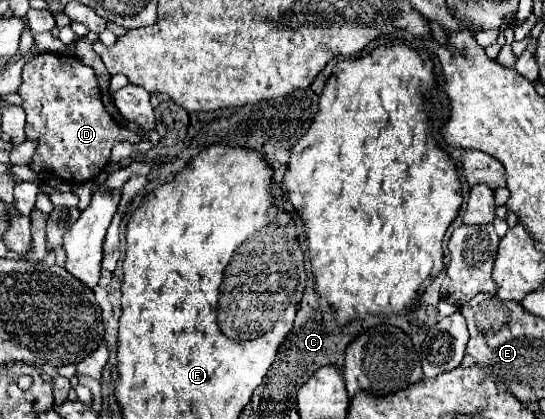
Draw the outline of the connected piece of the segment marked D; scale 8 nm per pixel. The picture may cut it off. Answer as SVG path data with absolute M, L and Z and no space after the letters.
M47 52L47 54L39 54L39 56L31 58L23 66L23 82L19 86L19 96L23 98L21 108L27 114L25 134L29 140L37 140L37 150L29 162L33 172L45 170L45 172L59 176L65 182L67 182L67 172L69 172L71 184L85 184L85 182L93 180L97 176L97 172L101 172L107 166L109 154L111 154L111 148L115 146L115 142L131 142L131 144L141 142L139 134L123 128L119 122L115 122L111 118L111 114L105 110L105 106L101 102L101 92L99 92L93 68L81 64L81 60L75 56Z

